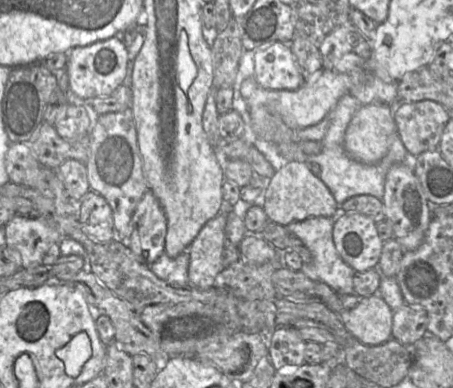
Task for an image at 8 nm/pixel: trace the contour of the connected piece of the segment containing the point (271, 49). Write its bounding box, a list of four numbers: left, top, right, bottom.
[254,42,305,90]

